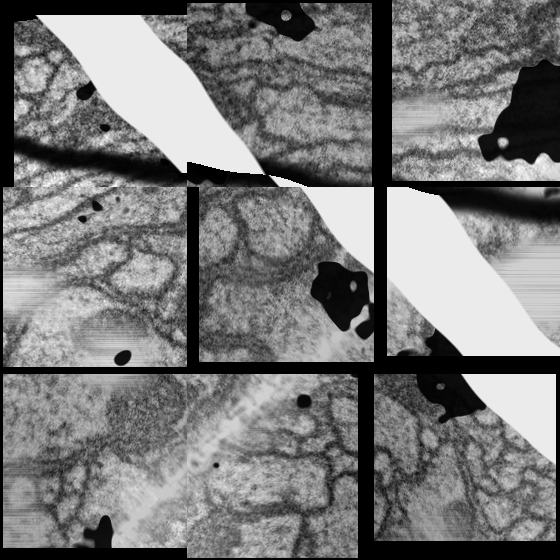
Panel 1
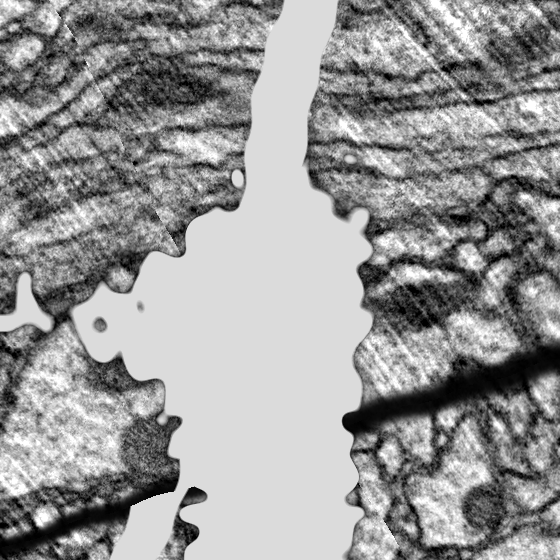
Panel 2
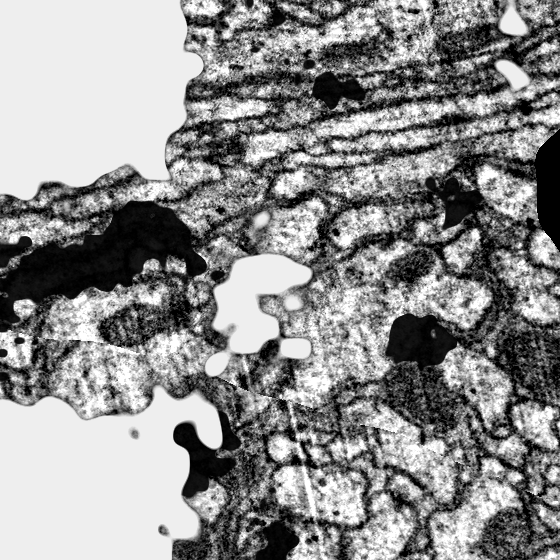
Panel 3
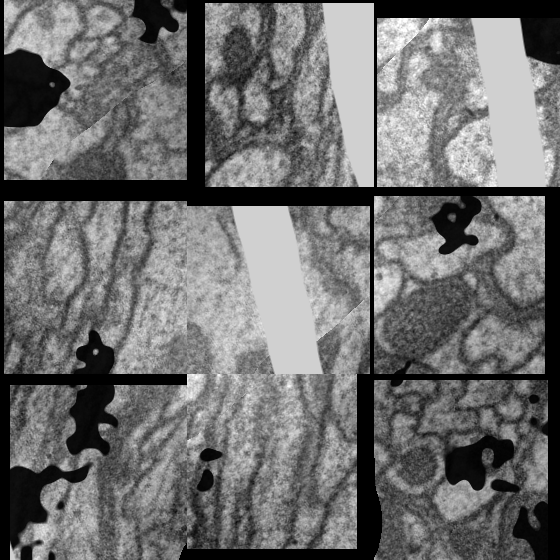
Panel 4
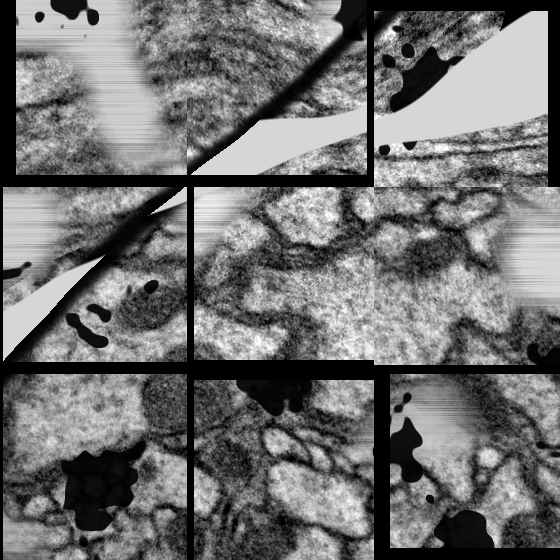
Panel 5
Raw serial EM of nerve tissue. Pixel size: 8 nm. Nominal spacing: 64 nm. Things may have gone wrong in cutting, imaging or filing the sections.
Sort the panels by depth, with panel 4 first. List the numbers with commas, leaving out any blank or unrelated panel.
4, 3, 5, 2, 1

